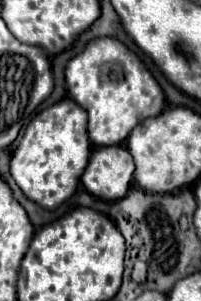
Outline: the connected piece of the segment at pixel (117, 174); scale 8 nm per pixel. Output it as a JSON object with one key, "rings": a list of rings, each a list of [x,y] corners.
{"rings":[[[125,146],[95,148],[81,182],[89,194],[115,202],[129,192],[133,170],[133,158]]]}

